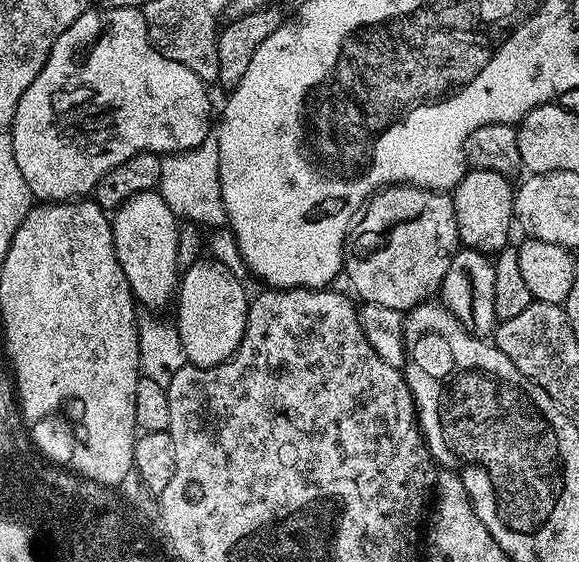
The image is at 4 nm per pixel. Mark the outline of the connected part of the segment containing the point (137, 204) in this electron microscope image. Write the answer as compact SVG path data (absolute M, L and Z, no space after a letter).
M145 191L130 198L124 206L118 208L111 218L113 225L113 245L120 267L128 278L129 287L133 289L135 300L144 303L150 311L158 311L166 306L169 301L175 298L179 280L180 264L178 259L179 251L179 220L176 219L172 209L169 209L167 202L157 191Z

